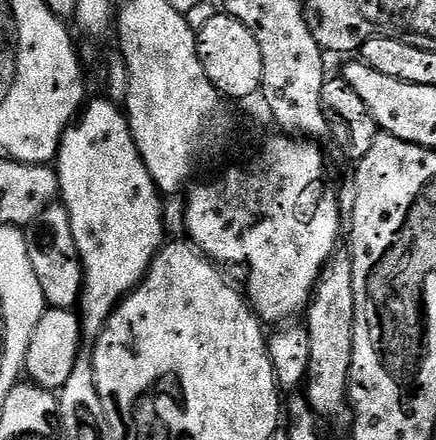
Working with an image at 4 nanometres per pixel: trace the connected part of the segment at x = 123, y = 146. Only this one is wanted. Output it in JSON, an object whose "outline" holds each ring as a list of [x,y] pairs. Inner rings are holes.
{"outline":[[[101,97],[87,104],[78,118],[64,130],[60,138],[60,152],[54,160],[58,180],[58,195],[68,211],[74,233],[74,245],[78,245],[80,260],[84,266],[84,288],[78,304],[82,316],[82,331],[85,336],[95,337],[104,328],[116,306],[124,297],[140,286],[148,267],[166,242],[164,229],[164,199],[154,185],[138,149],[134,145],[128,116],[120,111],[115,102]]]}

